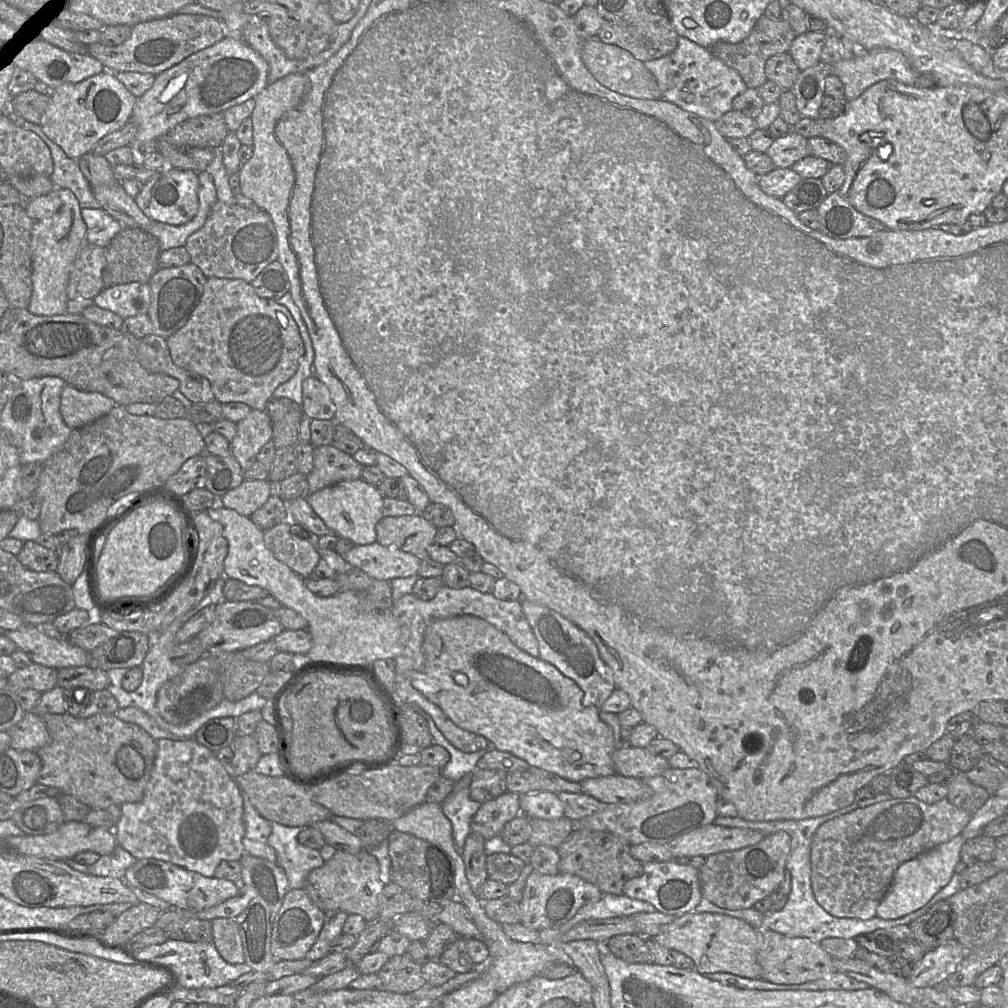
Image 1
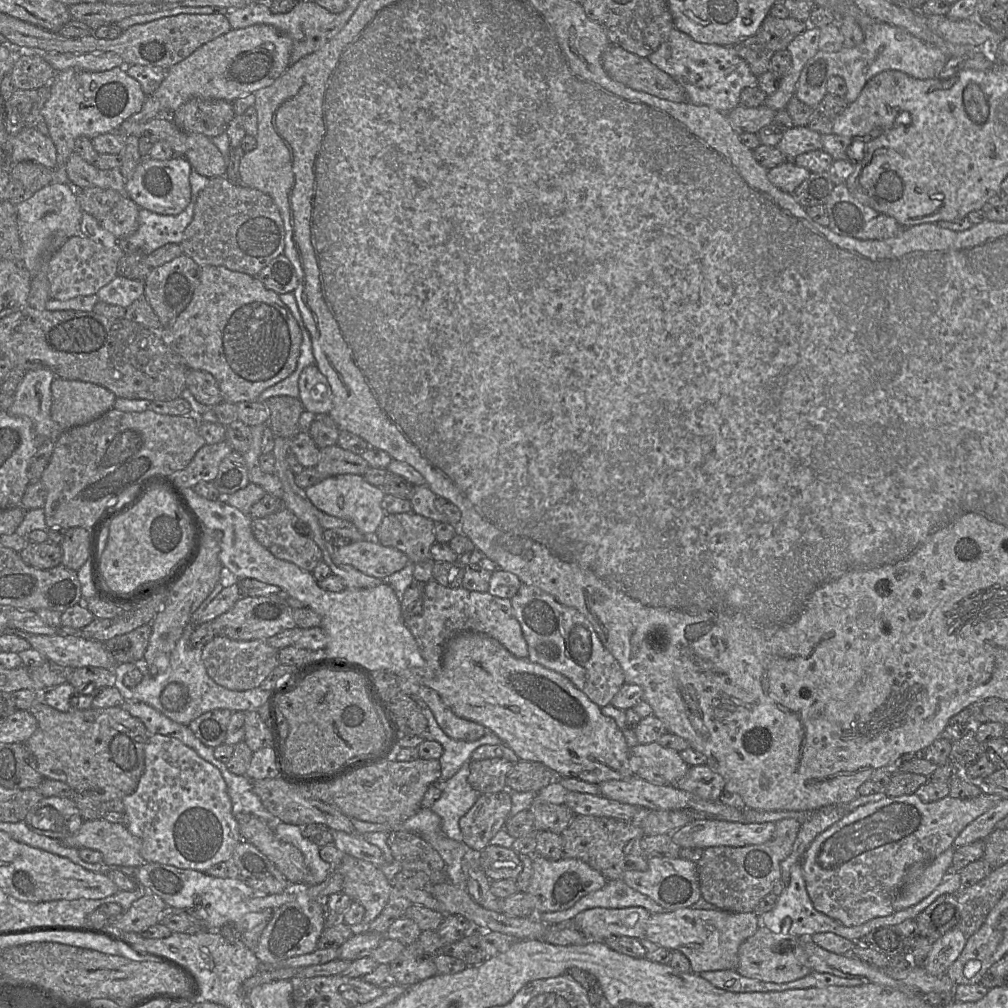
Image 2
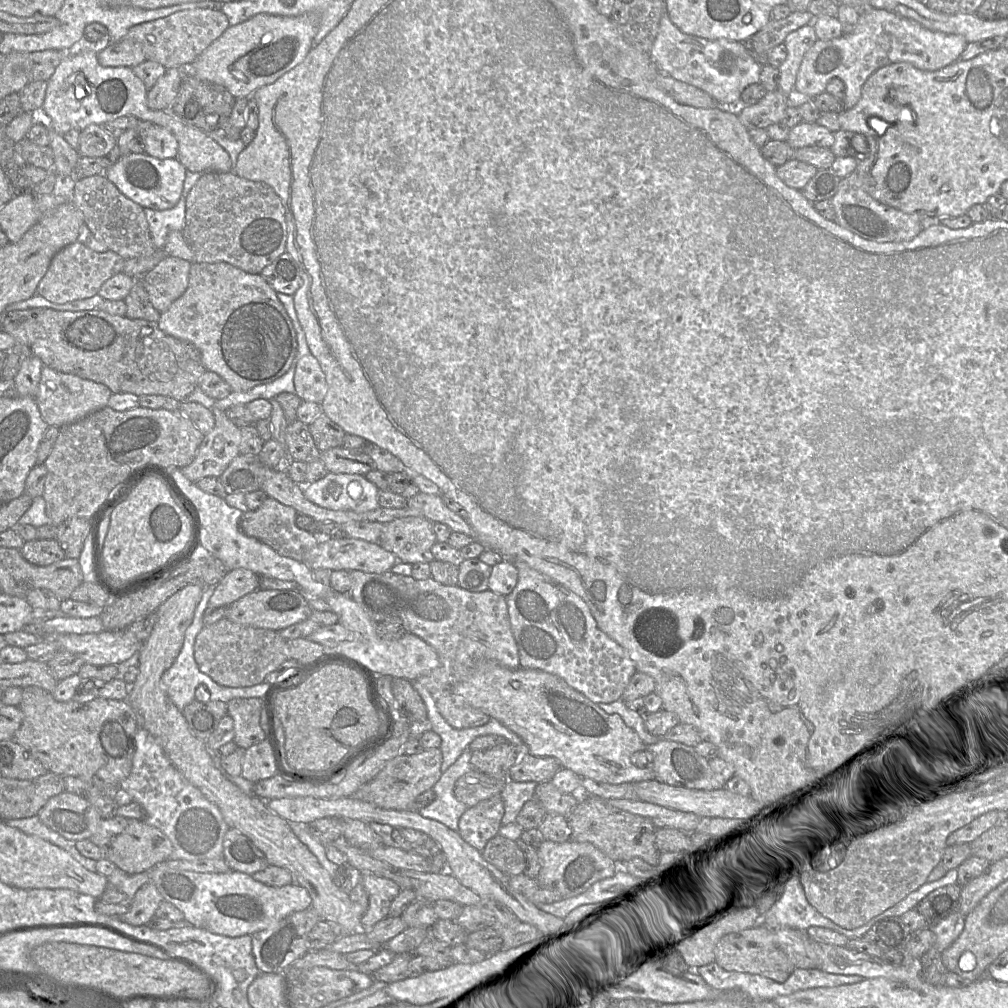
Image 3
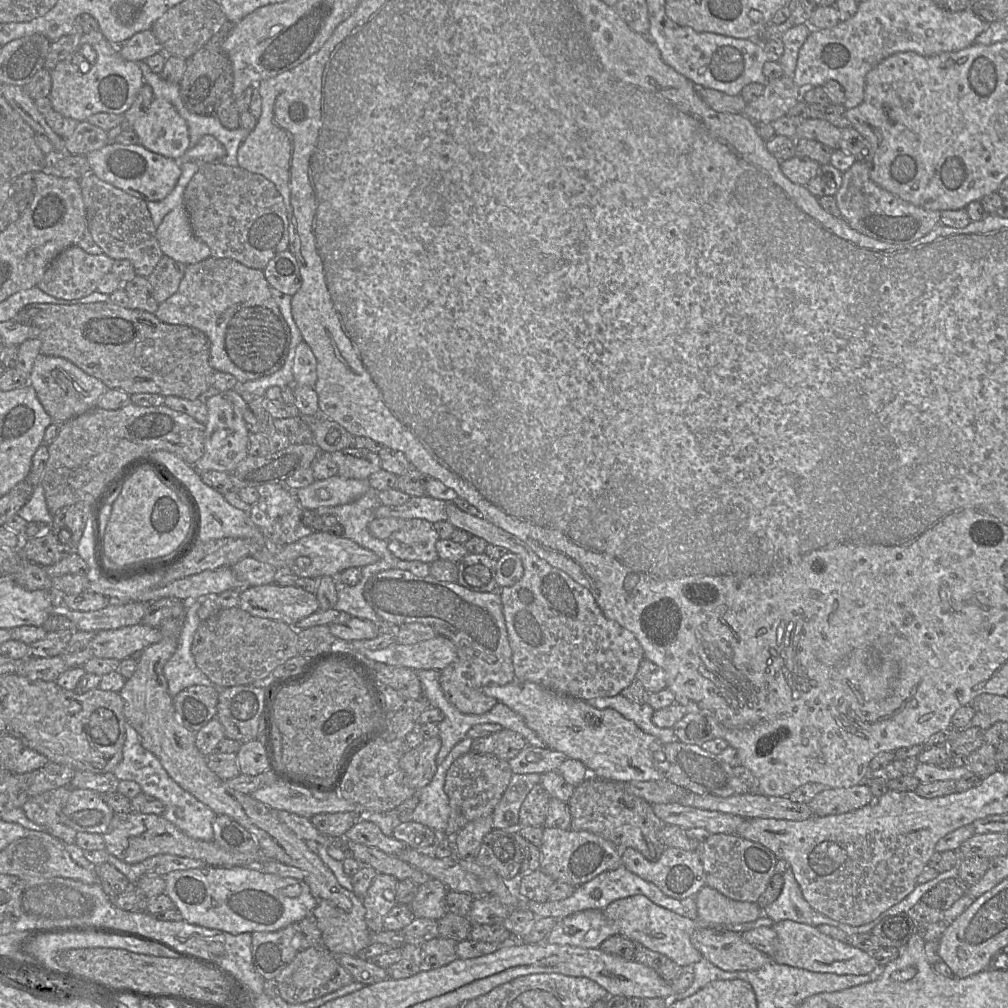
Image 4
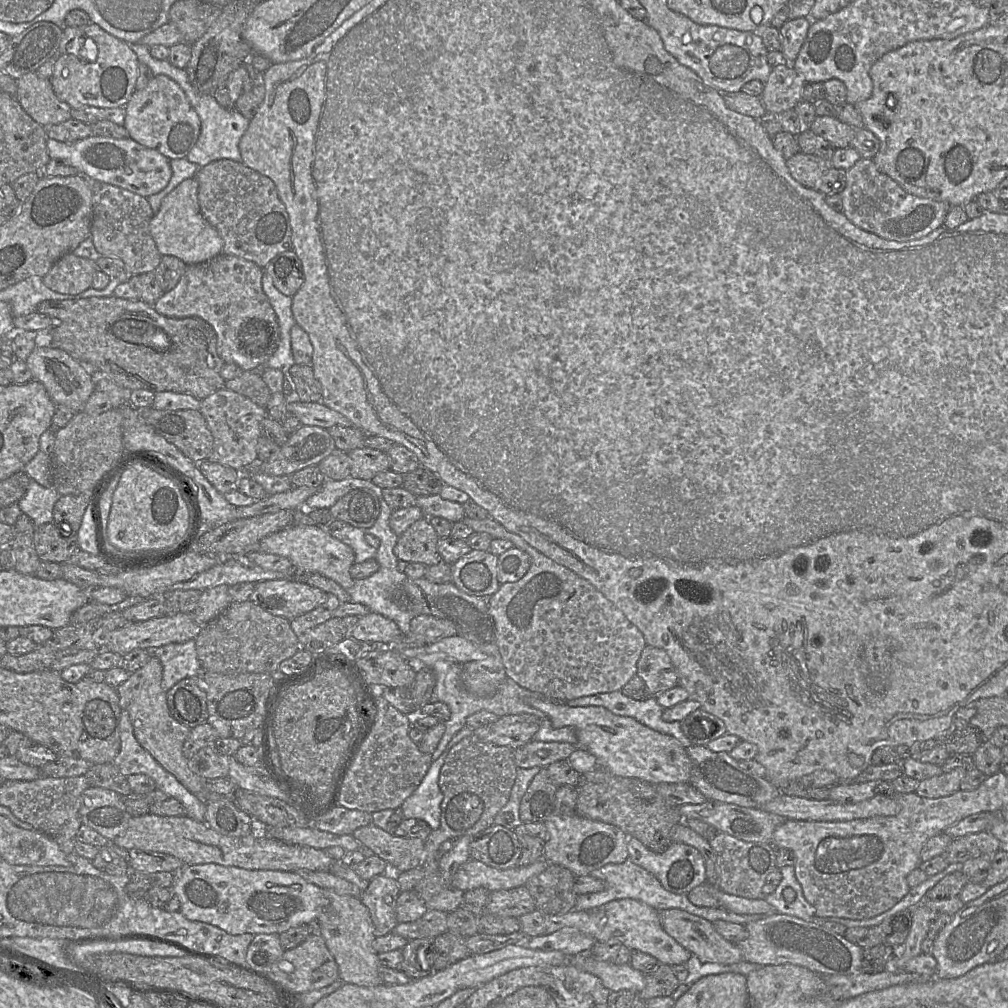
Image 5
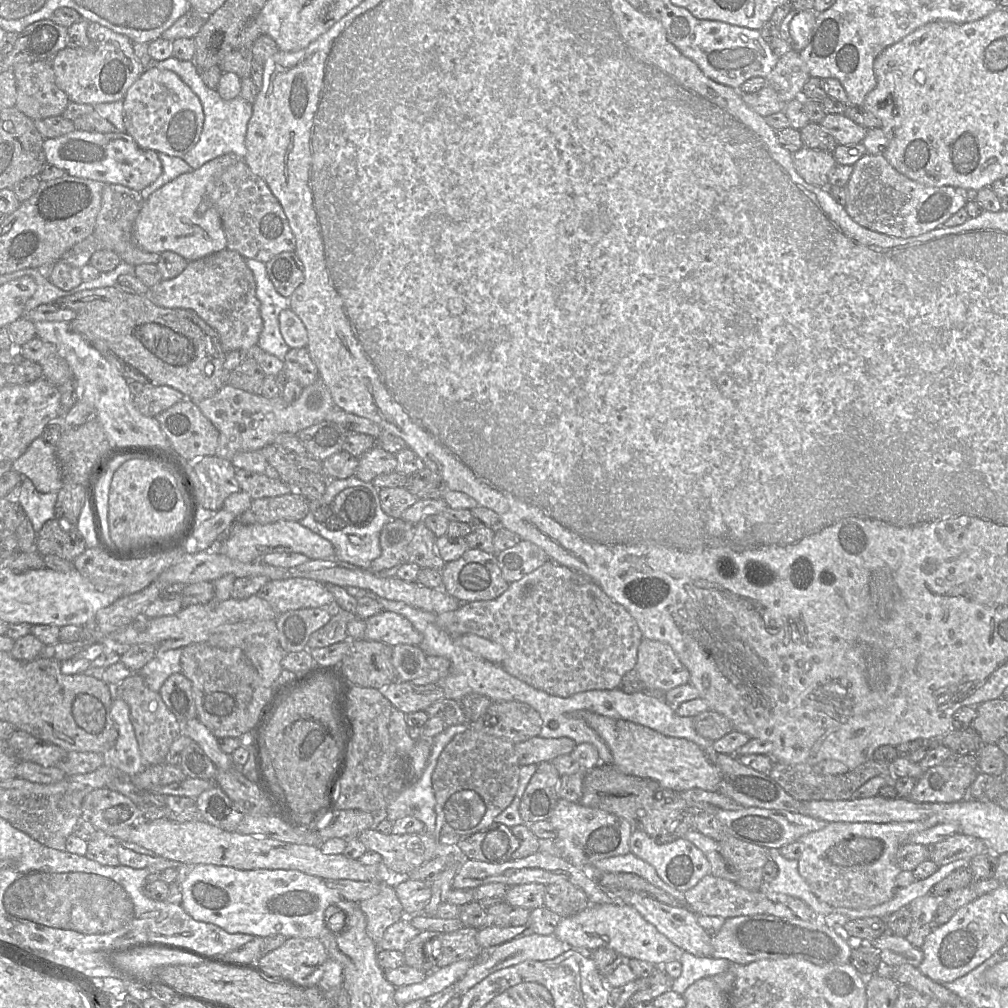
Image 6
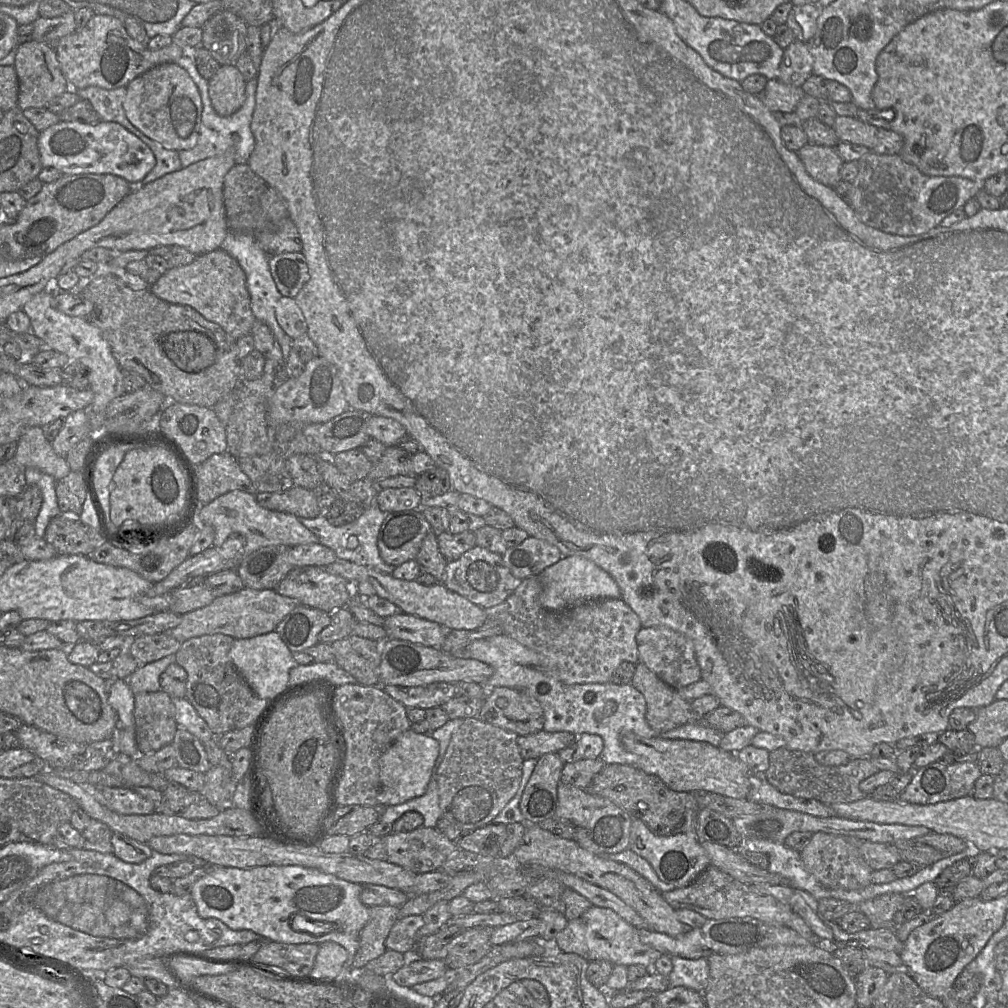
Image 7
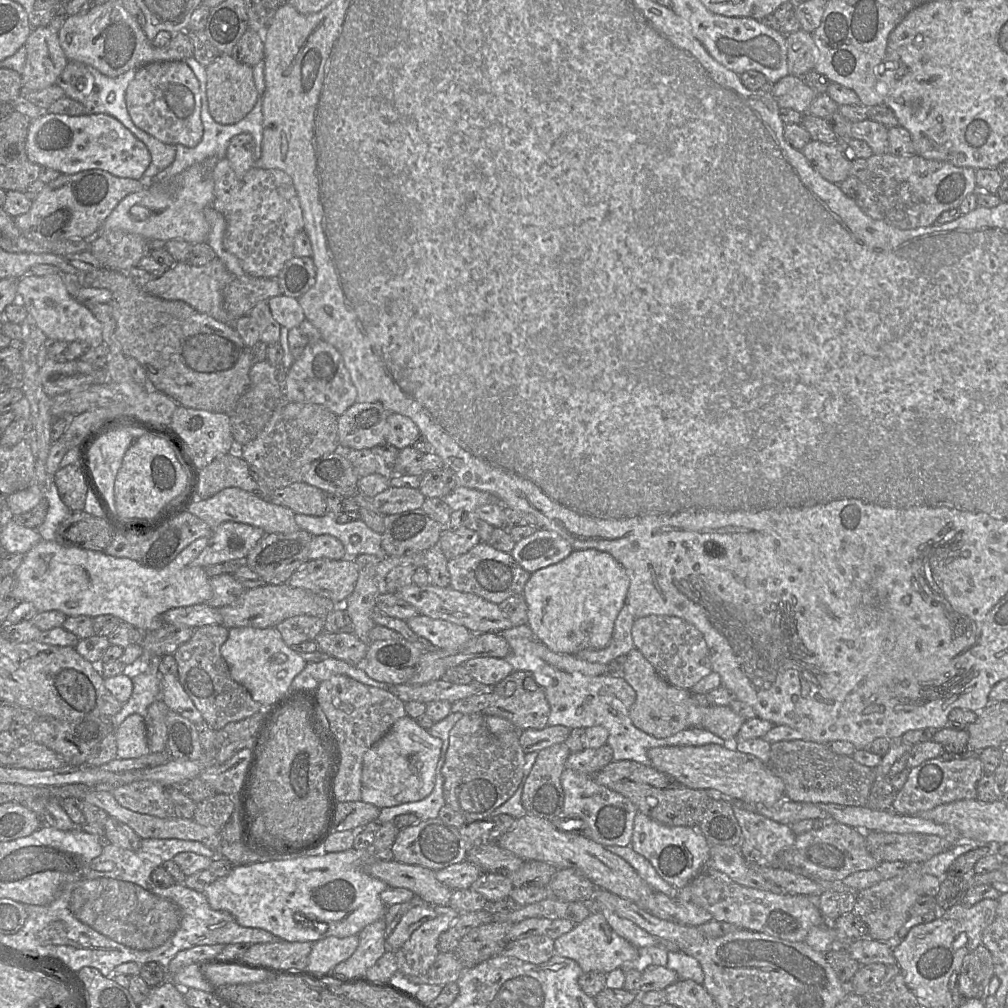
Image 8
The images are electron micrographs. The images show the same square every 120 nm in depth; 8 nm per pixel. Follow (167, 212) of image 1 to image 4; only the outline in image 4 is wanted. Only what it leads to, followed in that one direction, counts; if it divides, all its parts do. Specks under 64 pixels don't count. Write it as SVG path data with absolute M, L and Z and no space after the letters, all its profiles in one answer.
M109 142L101 149L86 155L91 173L126 193L145 201L160 201L175 187L180 175L180 161L154 153L142 145Z

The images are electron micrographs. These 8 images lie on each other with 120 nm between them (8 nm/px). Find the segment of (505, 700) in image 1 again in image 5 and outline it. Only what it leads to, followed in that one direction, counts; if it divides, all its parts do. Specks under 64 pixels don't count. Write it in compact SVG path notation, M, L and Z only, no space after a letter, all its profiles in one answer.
M545 697L525 698L525 703L544 713L555 728L571 727L577 736L576 748L595 756L597 765L621 777L659 783L686 783L692 762L686 748L673 736L655 731L632 717L613 714L602 706L571 707Z

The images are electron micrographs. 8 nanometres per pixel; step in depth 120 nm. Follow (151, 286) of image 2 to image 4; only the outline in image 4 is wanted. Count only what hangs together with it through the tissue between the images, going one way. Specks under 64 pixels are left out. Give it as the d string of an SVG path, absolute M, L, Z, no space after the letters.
M164 255L150 276L147 277L153 288L153 296L159 304L177 291L186 266Z

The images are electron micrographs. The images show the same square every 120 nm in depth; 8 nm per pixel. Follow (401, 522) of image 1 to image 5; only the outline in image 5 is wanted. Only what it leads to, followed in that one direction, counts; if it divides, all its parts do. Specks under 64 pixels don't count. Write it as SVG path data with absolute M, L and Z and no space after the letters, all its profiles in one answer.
M423 517L399 535L394 554L398 560L407 563L436 565L443 561L437 549L438 539L439 536L430 524L429 518Z

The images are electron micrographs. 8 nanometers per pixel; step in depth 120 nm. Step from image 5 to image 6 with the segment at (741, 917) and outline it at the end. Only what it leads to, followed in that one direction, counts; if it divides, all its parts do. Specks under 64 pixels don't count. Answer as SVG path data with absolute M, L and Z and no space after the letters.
M632 852L624 855L605 858L593 863L591 874L598 873L633 873L636 874L654 886L666 891L679 901L679 904L684 905L684 896L681 891L678 891L667 885L657 874L655 868L648 862L637 857Z

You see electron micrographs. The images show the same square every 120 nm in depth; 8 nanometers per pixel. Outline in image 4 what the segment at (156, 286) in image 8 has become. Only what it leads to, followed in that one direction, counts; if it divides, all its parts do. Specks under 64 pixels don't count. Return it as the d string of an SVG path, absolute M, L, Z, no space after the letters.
M209 257L187 265L177 291L159 304L156 317L167 324L187 325L204 332L210 340L210 364L216 371L232 374L239 383L270 376L285 363L291 342L290 328L270 293L264 271L231 258Z

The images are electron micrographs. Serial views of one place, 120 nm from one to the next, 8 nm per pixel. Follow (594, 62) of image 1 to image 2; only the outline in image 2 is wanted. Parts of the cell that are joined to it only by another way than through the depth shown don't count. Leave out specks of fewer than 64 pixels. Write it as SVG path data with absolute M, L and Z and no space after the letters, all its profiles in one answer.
M611 44L603 53L601 62L611 78L632 89L673 102L688 101L683 86L647 57Z

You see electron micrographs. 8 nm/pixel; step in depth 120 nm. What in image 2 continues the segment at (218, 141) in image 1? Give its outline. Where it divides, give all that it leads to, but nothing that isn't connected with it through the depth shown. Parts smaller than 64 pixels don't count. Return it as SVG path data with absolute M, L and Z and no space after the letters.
M194 97L173 112L172 121L187 134L199 133L212 139L226 132L234 115L233 102Z

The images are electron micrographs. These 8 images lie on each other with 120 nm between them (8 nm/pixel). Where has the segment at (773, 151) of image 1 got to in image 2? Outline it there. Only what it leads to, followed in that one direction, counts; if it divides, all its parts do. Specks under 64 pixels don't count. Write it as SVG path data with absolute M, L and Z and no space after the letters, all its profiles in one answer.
M793 126L783 132L776 147L783 153L786 161L793 162L802 153L822 149L821 134L807 126Z

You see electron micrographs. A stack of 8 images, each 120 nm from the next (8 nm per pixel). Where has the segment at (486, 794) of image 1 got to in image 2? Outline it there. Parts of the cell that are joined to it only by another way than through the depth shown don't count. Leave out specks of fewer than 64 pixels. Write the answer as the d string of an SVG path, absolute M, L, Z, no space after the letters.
M491 758L469 763L468 783L480 794L491 794L507 789L507 776L513 763L501 758Z

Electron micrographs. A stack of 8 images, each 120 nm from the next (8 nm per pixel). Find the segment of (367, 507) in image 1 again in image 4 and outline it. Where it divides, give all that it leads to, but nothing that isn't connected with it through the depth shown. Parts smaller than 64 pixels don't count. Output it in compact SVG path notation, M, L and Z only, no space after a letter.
M335 475L315 480L309 486L295 490L295 494L303 509L317 510L320 507L348 504L370 489L368 480Z

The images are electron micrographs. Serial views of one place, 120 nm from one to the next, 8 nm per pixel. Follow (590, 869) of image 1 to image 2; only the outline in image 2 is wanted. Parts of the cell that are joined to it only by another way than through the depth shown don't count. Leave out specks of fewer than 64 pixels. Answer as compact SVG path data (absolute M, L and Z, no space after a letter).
M575 815L568 827L562 832L563 837L563 850L564 850L564 857L567 858L576 858L585 863L587 863L591 868L595 869L596 871L600 872L607 881L622 879L623 874L630 870L638 870L638 871L646 871L648 869L648 859L649 857L641 848L641 840L645 837L645 834L641 827L632 824L631 822L627 822L624 820L611 818L611 817L599 817L599 816L591 816L591 815Z

